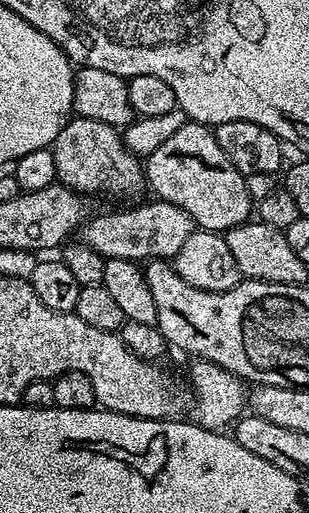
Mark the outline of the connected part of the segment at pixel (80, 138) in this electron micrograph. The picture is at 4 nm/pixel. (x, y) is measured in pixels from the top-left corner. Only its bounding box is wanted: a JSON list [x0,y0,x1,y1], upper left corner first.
[53,117,145,195]

